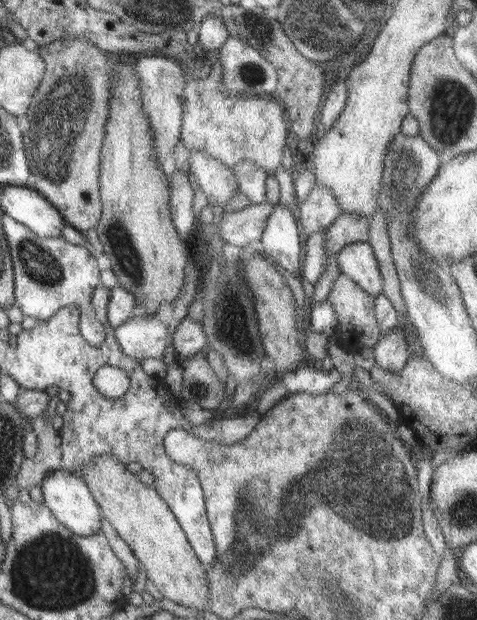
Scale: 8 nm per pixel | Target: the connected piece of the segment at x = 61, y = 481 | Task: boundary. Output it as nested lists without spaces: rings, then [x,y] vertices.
[[[59,469],[48,474],[40,485],[44,504],[69,532],[80,537],[90,537],[101,531],[102,509],[81,477]]]

